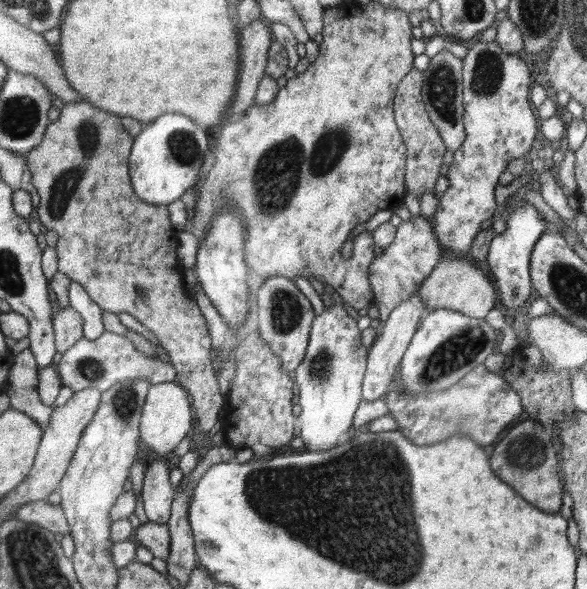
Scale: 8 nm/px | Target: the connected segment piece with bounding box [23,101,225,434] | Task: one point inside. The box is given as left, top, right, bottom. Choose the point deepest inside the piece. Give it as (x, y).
(80, 170)

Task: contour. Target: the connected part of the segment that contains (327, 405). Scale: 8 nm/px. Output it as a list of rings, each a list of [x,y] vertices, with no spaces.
[[[334,302],[314,317],[309,343],[303,361],[294,371],[298,385],[300,415],[297,422],[304,450],[322,452],[338,444],[340,436],[352,427],[352,418],[363,399],[362,382],[369,349],[361,343],[357,317],[349,309]]]

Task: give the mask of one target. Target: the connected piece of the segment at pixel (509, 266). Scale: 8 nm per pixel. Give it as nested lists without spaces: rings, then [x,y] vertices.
[[[520,201],[505,225],[504,232],[495,234],[495,238],[490,242],[486,261],[490,266],[490,272],[496,278],[494,282],[496,282],[496,290],[498,290],[498,296],[500,296],[498,300],[512,310],[521,310],[525,306],[524,304],[530,300],[530,294],[533,290],[529,273],[531,252],[538,238],[548,231],[547,226],[549,224],[546,224],[546,220],[532,203]]]

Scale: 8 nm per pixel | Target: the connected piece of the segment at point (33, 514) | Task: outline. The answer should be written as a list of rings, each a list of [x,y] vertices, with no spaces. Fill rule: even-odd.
[[[47,499],[23,504],[15,512],[14,518],[38,525],[59,537],[70,532],[61,505],[53,505]]]

